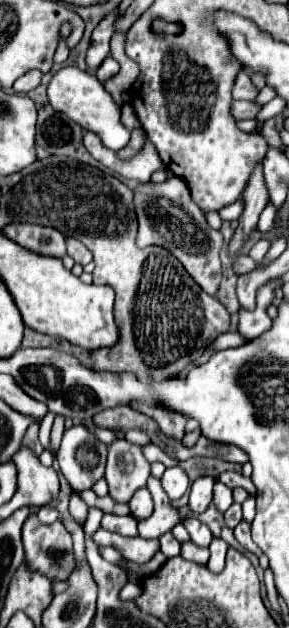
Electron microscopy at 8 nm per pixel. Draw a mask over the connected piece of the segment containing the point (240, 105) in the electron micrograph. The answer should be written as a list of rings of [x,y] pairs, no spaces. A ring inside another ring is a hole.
[[[233,101],[233,115],[237,119],[255,119],[261,111],[261,105],[255,101]]]

